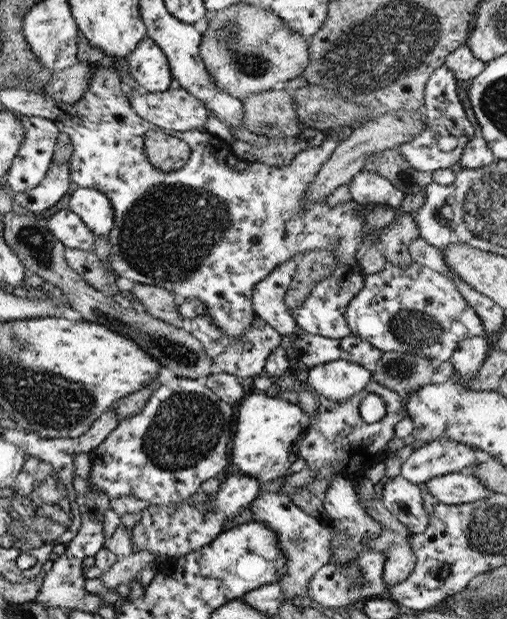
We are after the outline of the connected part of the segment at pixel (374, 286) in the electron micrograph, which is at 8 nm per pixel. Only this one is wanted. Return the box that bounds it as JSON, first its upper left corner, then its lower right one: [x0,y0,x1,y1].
[346,260,484,364]

